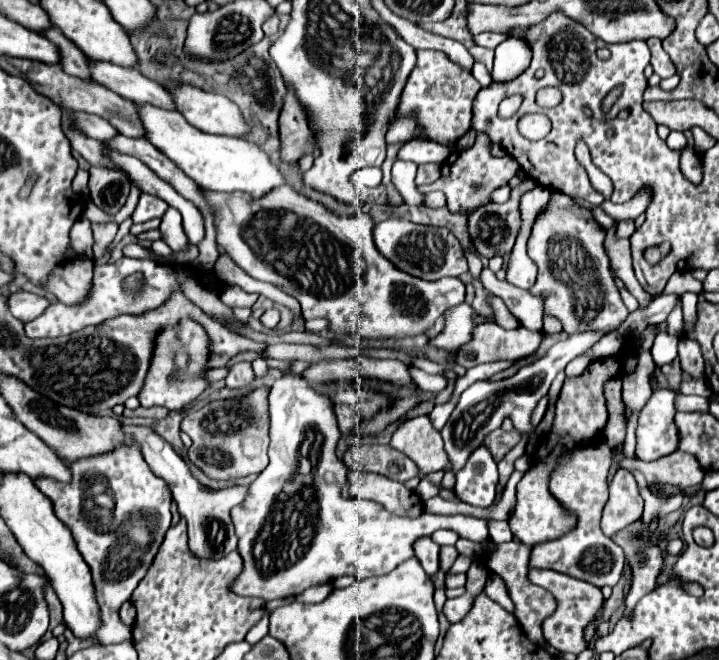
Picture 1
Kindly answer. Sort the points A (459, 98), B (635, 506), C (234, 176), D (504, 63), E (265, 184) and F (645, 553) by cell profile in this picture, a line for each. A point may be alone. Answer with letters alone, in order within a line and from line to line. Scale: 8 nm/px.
A
B
C E
D
F

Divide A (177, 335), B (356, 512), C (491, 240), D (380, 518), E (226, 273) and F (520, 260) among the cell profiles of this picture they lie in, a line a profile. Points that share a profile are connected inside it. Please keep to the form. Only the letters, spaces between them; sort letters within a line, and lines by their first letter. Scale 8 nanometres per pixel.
A
B D
C
E
F

